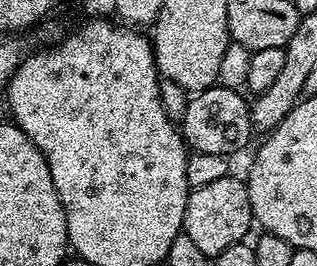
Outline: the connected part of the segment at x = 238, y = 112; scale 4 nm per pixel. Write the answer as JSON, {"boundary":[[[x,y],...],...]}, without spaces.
{"boundary":[[[214,86],[196,93],[190,99],[187,110],[179,122],[179,131],[192,151],[219,154],[229,158],[232,157],[232,152],[248,146],[249,135],[254,135],[255,129],[249,113],[250,101],[245,101],[241,95],[238,89]]]}

